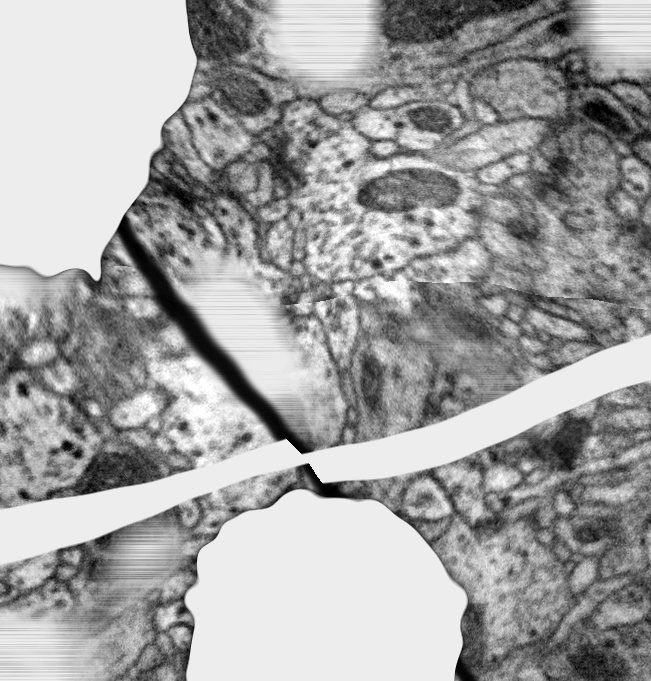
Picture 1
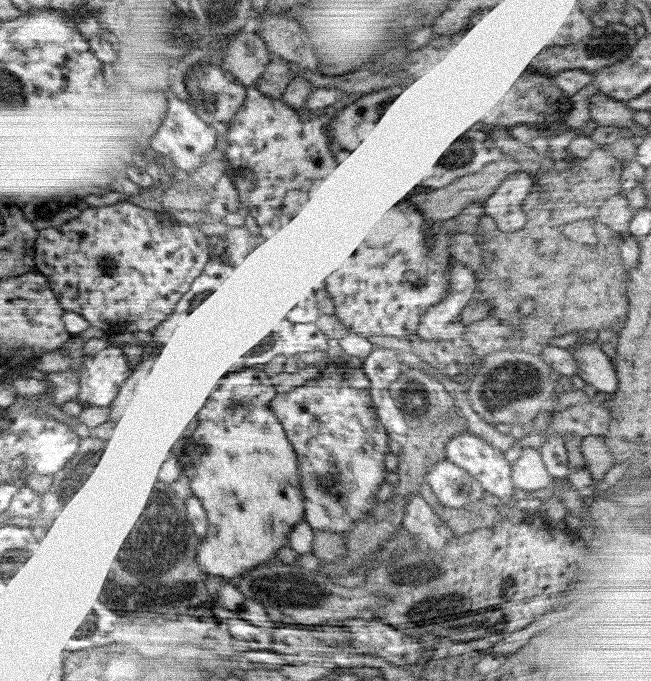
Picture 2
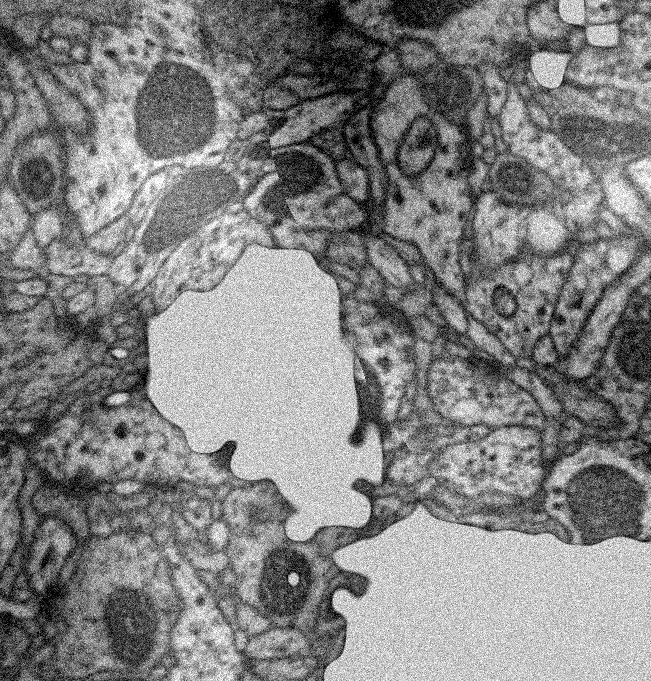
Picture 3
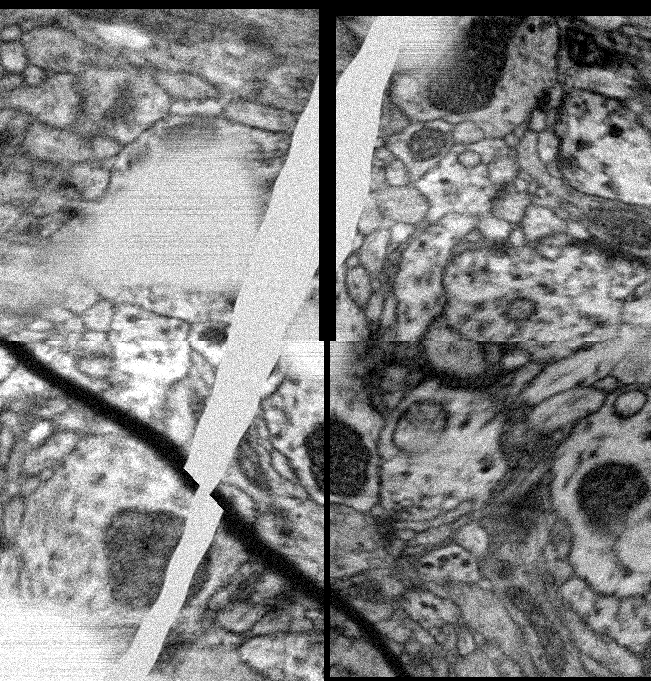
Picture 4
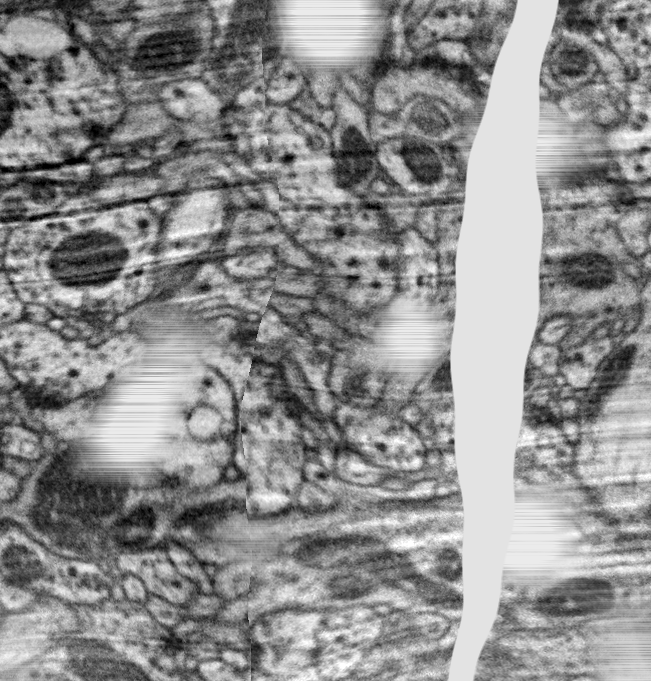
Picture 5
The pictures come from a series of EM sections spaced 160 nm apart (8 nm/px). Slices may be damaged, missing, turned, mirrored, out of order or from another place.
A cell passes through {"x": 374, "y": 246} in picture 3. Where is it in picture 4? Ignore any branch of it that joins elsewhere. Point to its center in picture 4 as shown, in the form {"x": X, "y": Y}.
{"x": 446, "y": 349}

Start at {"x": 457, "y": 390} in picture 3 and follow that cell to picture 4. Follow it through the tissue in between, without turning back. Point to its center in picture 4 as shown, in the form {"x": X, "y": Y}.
{"x": 568, "y": 408}

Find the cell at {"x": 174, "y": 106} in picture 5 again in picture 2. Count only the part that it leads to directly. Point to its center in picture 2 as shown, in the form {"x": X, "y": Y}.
{"x": 185, "y": 137}

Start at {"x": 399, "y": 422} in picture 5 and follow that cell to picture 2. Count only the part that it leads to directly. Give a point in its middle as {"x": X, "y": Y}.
{"x": 477, "y": 458}

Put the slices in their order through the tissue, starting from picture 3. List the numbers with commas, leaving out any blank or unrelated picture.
3, 4, 1, 2, 5

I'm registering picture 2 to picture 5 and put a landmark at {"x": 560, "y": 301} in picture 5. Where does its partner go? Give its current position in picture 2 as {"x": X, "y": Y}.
{"x": 528, "y": 288}

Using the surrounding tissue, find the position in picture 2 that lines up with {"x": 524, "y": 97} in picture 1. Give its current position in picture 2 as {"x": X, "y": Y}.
{"x": 552, "y": 112}

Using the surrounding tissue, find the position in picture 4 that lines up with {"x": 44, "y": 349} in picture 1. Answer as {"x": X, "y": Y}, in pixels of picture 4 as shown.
{"x": 625, "y": 380}

